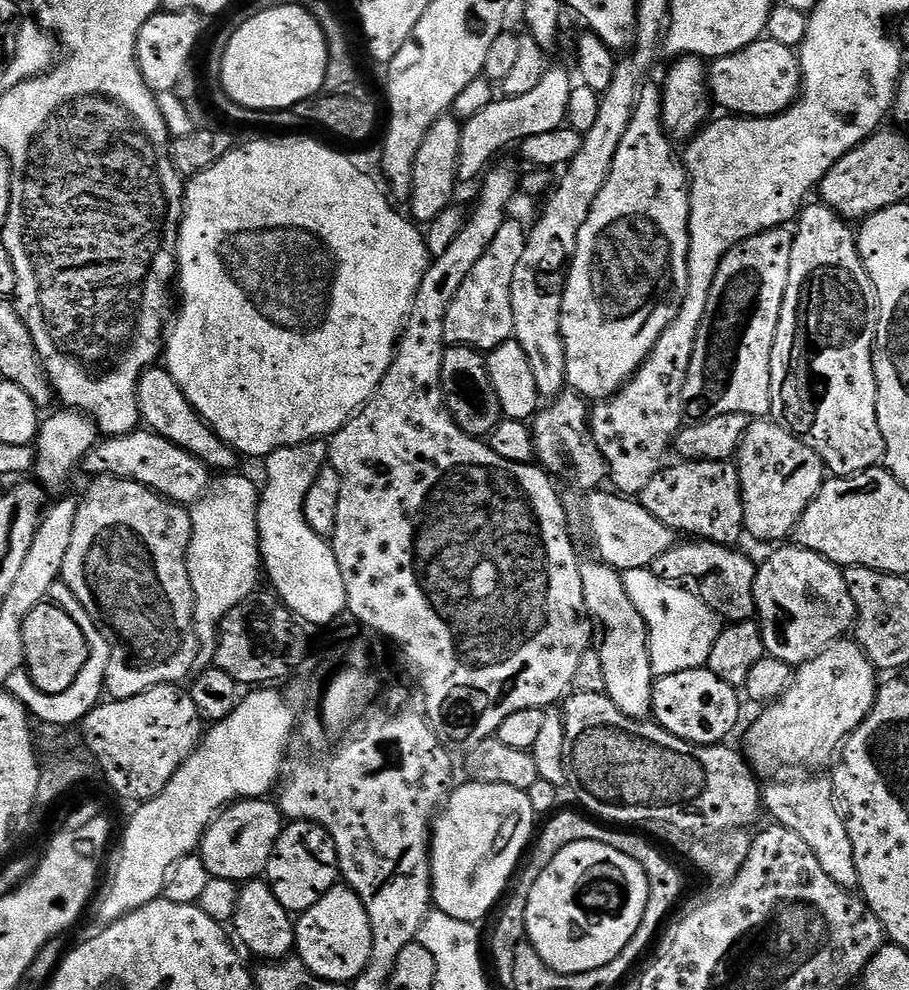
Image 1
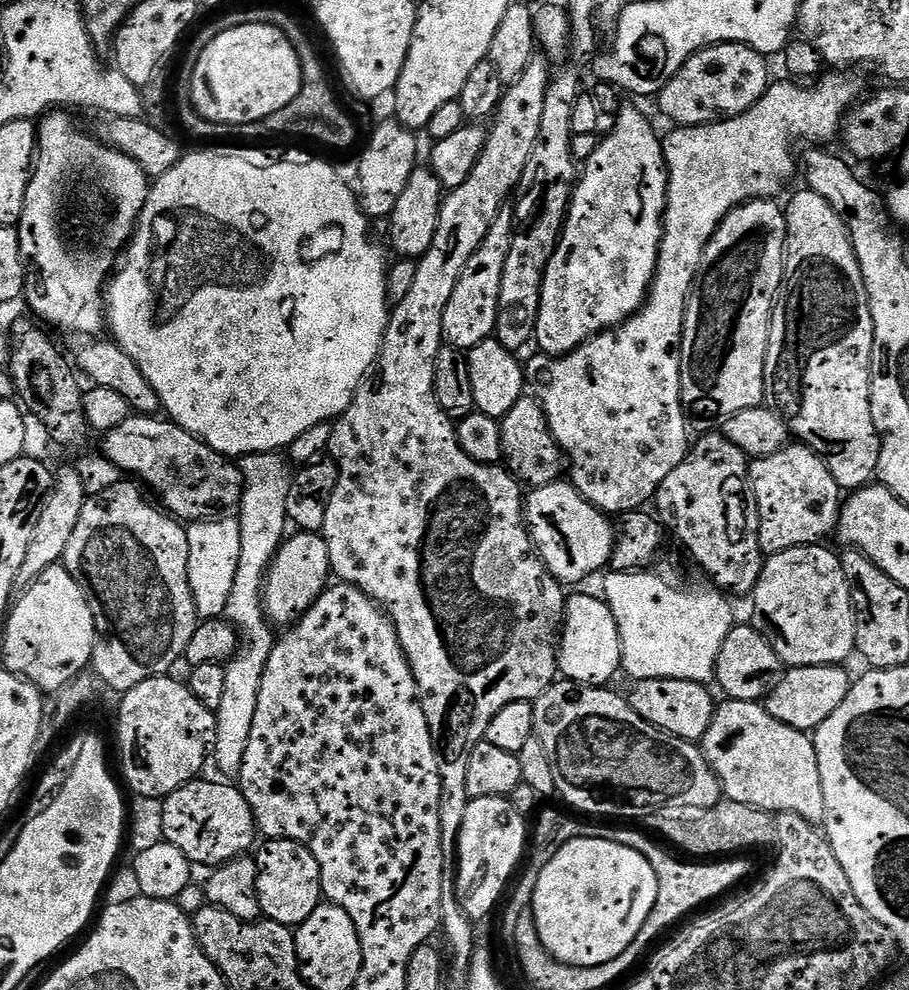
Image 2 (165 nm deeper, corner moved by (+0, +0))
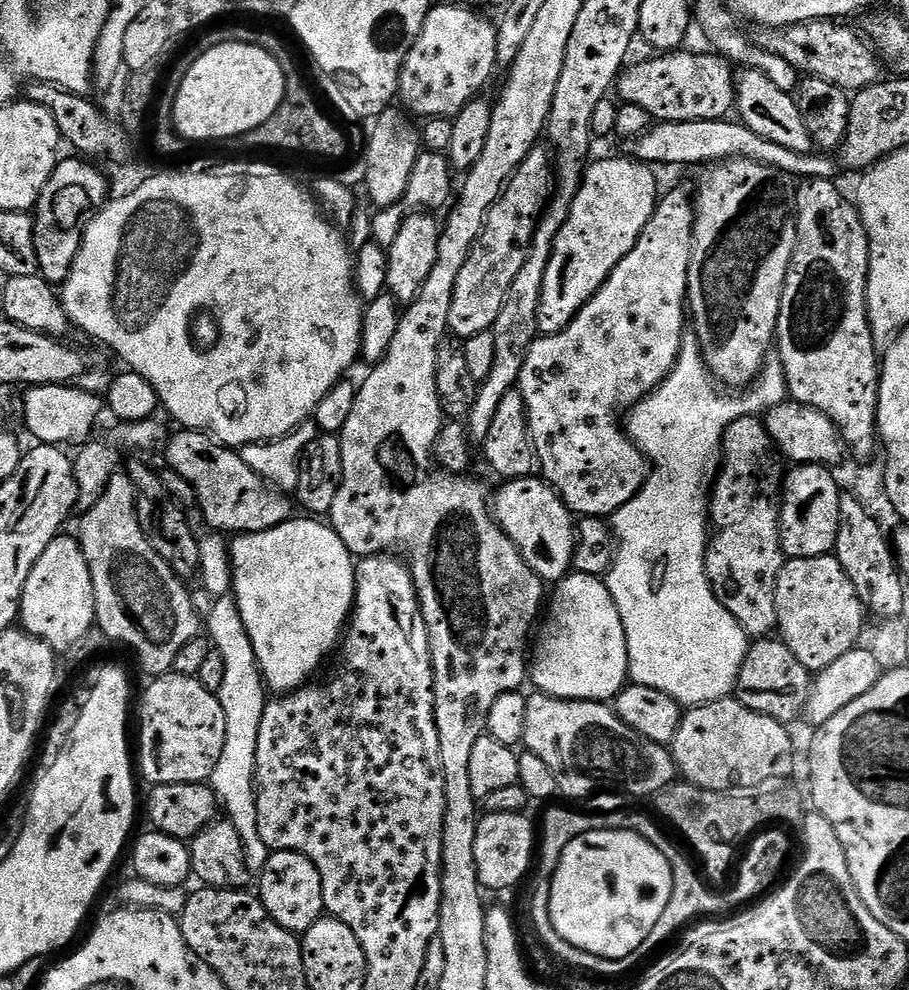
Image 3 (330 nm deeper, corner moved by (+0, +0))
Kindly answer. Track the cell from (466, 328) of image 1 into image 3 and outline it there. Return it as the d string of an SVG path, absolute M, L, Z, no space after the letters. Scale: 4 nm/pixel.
M543 147L533 148L512 173L484 219L480 236L466 258L466 266L458 273L448 319L448 330L453 337L467 338L491 330L494 318L498 318L498 310L502 310L502 302L506 302L511 283L518 276L518 270L522 270L522 262L526 262L536 222L546 207L554 180L549 149Z

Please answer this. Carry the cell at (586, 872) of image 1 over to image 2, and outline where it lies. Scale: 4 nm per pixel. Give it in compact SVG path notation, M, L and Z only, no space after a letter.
M574 838L566 842L566 846L546 862L542 874L538 874L531 909L538 926L538 938L542 938L542 946L546 946L554 958L570 966L602 966L602 962L618 958L618 954L625 952L634 938L638 938L657 898L658 878L648 859L638 854L638 850L602 838Z

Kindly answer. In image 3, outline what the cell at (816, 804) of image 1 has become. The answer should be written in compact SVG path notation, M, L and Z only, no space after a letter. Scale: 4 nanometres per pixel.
M725 698L723 700L715 700L709 704L698 704L689 707L687 711L681 715L680 725L678 730L674 734L670 745L670 751L672 754L672 761L676 764L676 771L687 783L698 786L699 788L705 788L706 790L718 790L719 792L731 792L733 790L747 790L760 785L765 782L780 782L780 780L791 774L794 768L794 754L792 752L792 740L790 738L790 731L785 725L779 724L774 718L766 718L762 714L752 712L746 706L742 706L740 701L735 698Z

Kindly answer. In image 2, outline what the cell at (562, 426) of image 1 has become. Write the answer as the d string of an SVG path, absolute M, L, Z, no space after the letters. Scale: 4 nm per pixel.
M525 394L514 402L510 414L500 421L502 430L503 463L509 472L520 481L521 485L541 488L547 484L555 484L566 472L566 453L558 446L554 434L548 425L544 407L535 395Z

